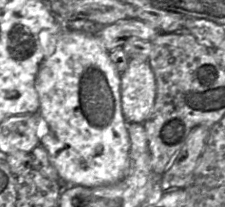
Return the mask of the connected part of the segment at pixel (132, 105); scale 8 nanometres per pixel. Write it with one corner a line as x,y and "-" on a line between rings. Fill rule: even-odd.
130,59
120,80
125,122
142,124
149,117
156,97
155,76
149,62

